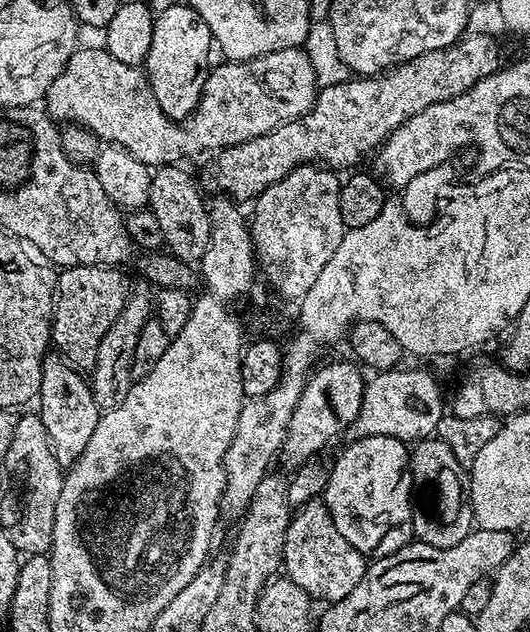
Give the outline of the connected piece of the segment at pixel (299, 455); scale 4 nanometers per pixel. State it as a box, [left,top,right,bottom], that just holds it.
[283,362,367,465]

